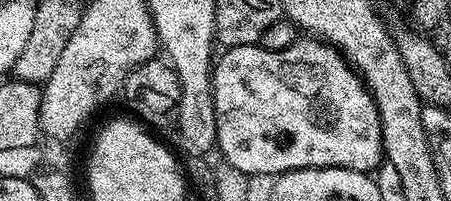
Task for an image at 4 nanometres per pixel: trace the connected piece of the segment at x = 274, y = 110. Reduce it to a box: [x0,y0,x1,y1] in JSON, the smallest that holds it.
[213,39,384,175]

